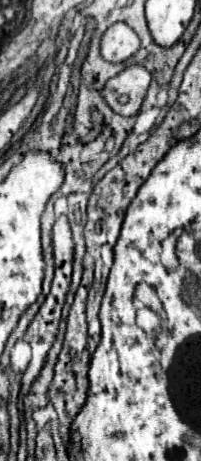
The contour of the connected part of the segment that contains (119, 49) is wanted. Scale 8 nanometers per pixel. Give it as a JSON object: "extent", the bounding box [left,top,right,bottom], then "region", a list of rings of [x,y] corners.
{"extent":[100,23,140,63],"region":[[[126,23],[110,25],[100,41],[100,55],[110,63],[122,63],[140,49],[138,35]]]}

